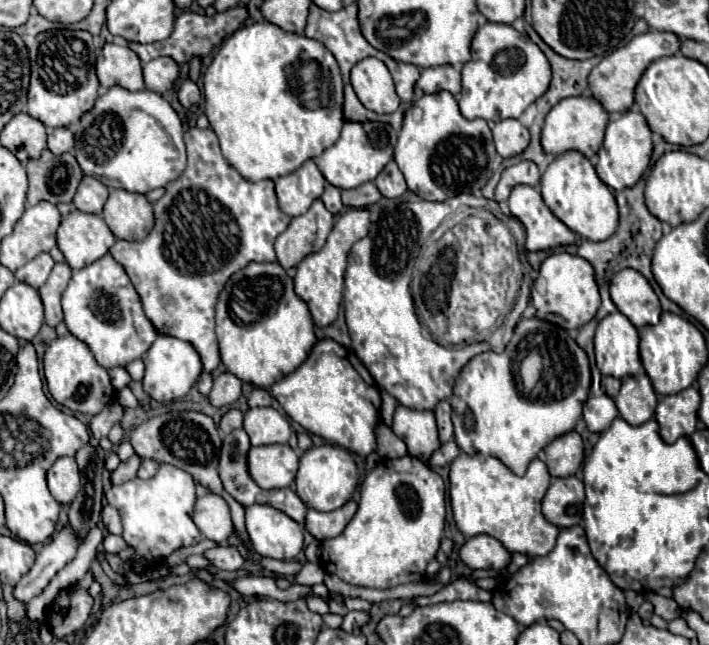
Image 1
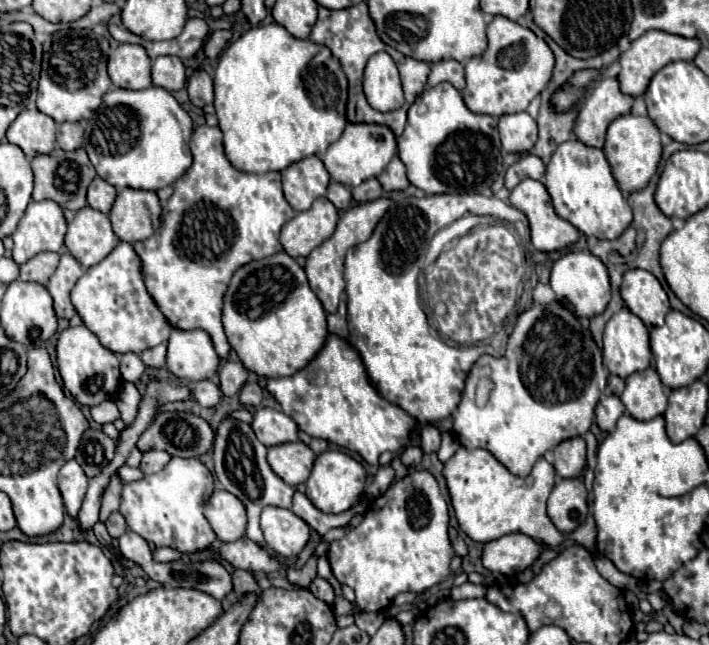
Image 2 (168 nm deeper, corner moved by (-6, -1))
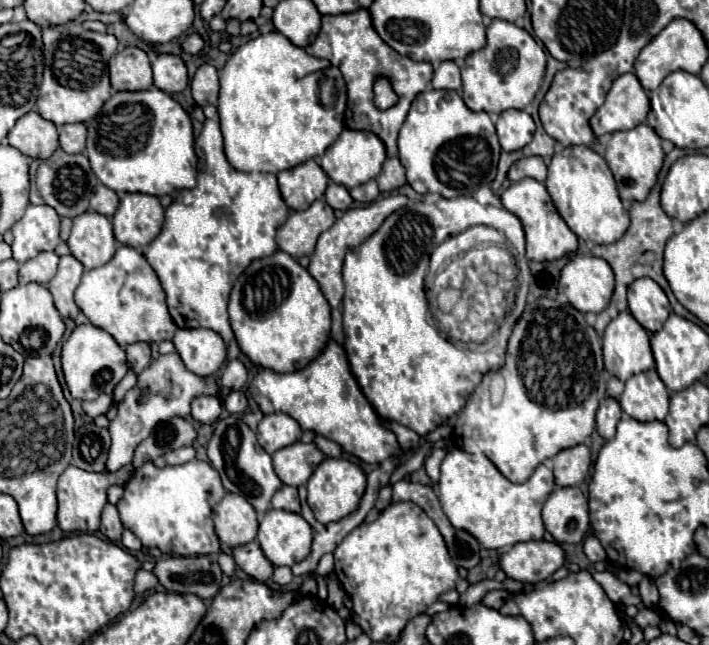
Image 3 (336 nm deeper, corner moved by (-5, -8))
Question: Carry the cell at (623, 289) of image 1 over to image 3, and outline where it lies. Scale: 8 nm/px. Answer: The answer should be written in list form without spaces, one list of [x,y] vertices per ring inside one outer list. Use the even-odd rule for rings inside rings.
[[[647,278],[631,282],[627,300],[633,318],[649,332],[659,332],[659,328],[663,328],[667,316],[671,314],[671,306],[665,292],[659,288],[659,284]]]

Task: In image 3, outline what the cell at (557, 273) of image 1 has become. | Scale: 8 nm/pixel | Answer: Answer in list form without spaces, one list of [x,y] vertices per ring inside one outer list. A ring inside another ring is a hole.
[[[575,256],[565,264],[559,278],[559,294],[567,296],[567,302],[579,312],[603,312],[613,296],[613,270],[605,260],[595,256]]]

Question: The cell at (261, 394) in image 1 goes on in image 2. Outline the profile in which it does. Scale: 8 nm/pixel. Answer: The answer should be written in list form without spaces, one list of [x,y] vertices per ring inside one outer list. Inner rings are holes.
[[[258,383],[242,385],[242,389],[240,389],[240,403],[244,407],[252,407],[252,405],[258,407],[260,401],[262,401],[262,389],[260,389]]]

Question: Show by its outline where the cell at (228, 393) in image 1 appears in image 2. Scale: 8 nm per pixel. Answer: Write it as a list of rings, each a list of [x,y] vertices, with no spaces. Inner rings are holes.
[[[224,361],[220,367],[220,389],[226,397],[232,397],[246,383],[248,371],[240,361]]]

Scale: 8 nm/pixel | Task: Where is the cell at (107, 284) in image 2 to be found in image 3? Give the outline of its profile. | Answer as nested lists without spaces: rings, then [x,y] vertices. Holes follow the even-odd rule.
[[[121,246],[107,264],[83,274],[81,284],[75,290],[75,304],[91,324],[109,332],[123,348],[135,342],[159,344],[163,340],[171,340],[177,330],[167,312],[165,292],[157,274],[143,254],[131,246]]]

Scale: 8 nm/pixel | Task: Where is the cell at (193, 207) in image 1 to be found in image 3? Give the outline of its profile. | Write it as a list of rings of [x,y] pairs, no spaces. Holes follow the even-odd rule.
[[[205,120],[203,132],[195,140],[197,154],[197,186],[191,190],[175,192],[171,206],[165,210],[165,224],[161,234],[147,246],[145,260],[151,264],[159,282],[167,294],[167,308],[173,322],[179,328],[209,328],[217,332],[225,344],[233,340],[233,330],[229,326],[227,302],[229,292],[237,276],[253,262],[277,252],[275,232],[289,218],[291,208],[283,202],[279,194],[279,184],[275,174],[263,172],[239,172],[231,168],[223,154],[223,136],[215,120]]]

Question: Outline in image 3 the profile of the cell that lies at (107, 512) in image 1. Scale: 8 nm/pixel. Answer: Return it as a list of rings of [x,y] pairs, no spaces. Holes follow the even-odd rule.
[[[107,504],[107,508],[103,510],[103,520],[101,520],[101,532],[115,544],[121,542],[121,532],[123,532],[123,526],[121,526],[121,520],[119,520],[119,514],[117,514],[117,508],[113,504]]]

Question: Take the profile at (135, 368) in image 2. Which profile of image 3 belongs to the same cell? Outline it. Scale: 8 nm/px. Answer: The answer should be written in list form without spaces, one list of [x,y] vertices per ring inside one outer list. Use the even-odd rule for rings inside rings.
[[[129,344],[125,348],[125,354],[127,354],[127,364],[131,366],[131,370],[135,374],[141,374],[151,362],[151,348],[149,348],[149,344]]]

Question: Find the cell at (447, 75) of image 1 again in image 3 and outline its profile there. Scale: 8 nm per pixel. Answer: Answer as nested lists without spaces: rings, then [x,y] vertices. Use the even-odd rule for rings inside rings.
[[[439,62],[433,74],[433,88],[437,90],[455,90],[461,92],[461,74],[455,62]]]

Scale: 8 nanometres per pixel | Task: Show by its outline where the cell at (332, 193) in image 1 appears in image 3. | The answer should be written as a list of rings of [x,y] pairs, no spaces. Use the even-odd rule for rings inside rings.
[[[331,182],[331,184],[327,186],[325,202],[327,202],[333,210],[349,210],[351,204],[353,204],[353,200],[351,200],[351,196],[349,196],[349,190],[347,190],[345,186],[341,186],[341,184],[335,184],[335,182]]]

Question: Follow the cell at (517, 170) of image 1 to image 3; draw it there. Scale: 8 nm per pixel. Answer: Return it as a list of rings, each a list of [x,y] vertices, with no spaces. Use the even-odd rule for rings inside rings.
[[[539,156],[521,158],[509,170],[511,182],[519,182],[523,178],[535,178],[539,182],[545,182],[545,176],[547,176],[547,166],[545,166],[543,160],[539,160]]]

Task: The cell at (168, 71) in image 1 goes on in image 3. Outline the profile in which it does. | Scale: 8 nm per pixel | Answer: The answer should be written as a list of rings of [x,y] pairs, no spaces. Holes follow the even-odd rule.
[[[159,54],[153,62],[153,78],[155,86],[167,94],[183,92],[189,78],[187,78],[187,68],[185,62],[179,56],[171,54]]]

